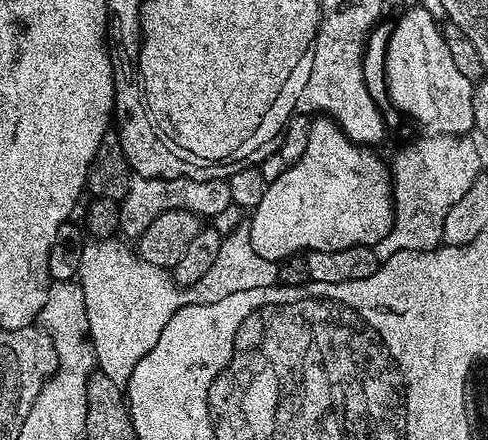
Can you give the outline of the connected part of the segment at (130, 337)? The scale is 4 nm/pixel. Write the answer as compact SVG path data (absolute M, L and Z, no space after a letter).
M246 228L225 235L220 256L216 256L212 268L204 272L200 281L185 288L180 288L165 269L142 259L131 247L129 250L125 241L118 241L117 237L87 241L76 279L84 292L97 369L117 386L125 387L130 381L132 368L156 348L156 340L162 338L163 324L180 308L188 304L212 304L224 296L232 296L232 292L248 292L248 288L273 286L278 282L278 263L256 256Z

